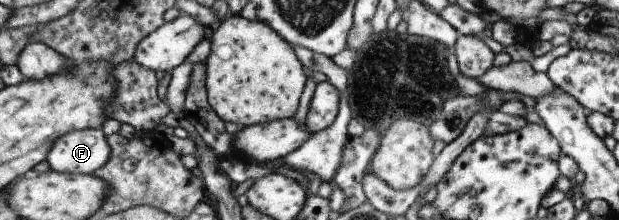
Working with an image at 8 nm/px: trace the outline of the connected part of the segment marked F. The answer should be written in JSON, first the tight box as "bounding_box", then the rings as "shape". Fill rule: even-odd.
{"bounding_box":[47,128,112,174],"shape":[[[87,128],[64,135],[55,142],[47,161],[64,174],[92,174],[109,163],[112,147],[101,128]]]}

